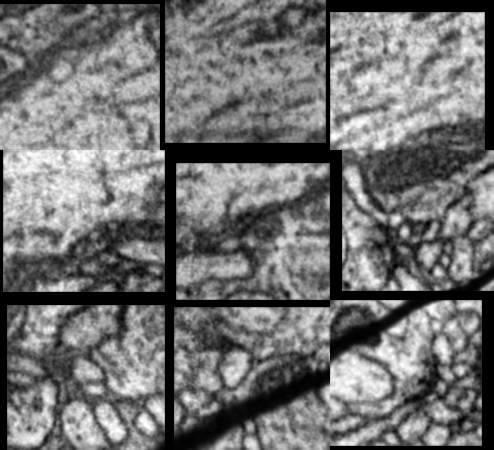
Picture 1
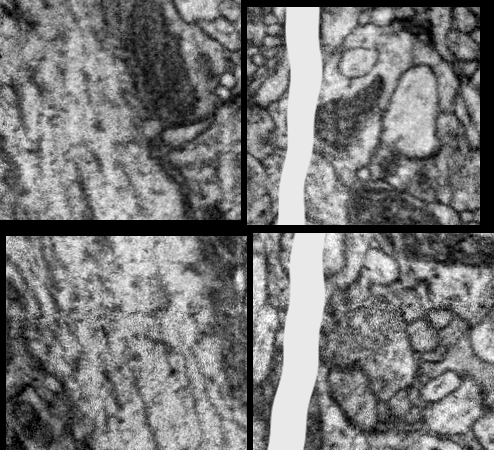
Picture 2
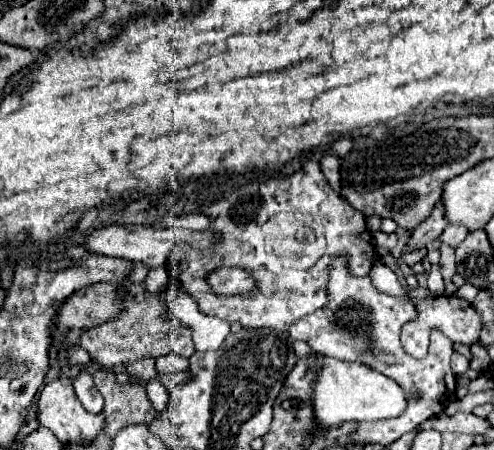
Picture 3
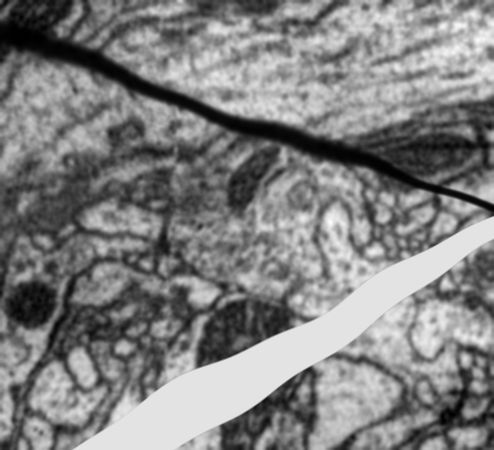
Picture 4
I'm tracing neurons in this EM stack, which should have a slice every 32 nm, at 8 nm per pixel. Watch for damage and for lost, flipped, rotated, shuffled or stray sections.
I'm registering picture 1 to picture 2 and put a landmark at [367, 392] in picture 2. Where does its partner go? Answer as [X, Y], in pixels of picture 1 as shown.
[102, 339]

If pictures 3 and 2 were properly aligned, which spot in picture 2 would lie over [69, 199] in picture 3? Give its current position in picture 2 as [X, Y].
[216, 414]

